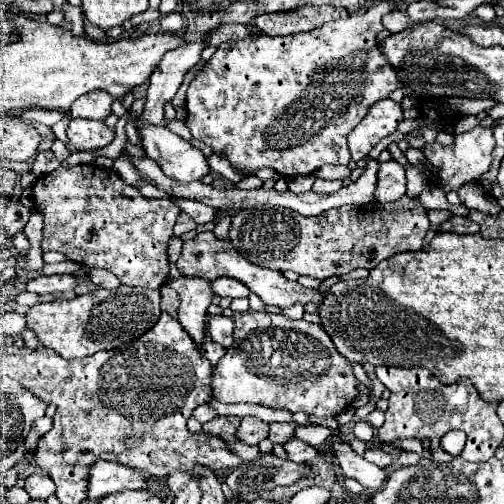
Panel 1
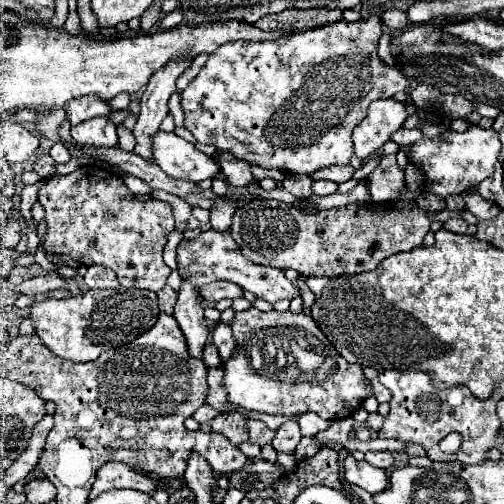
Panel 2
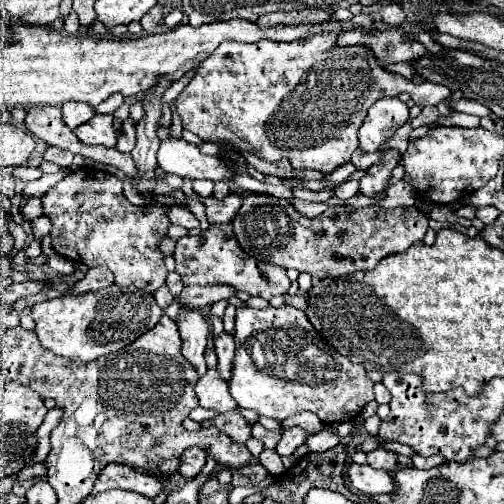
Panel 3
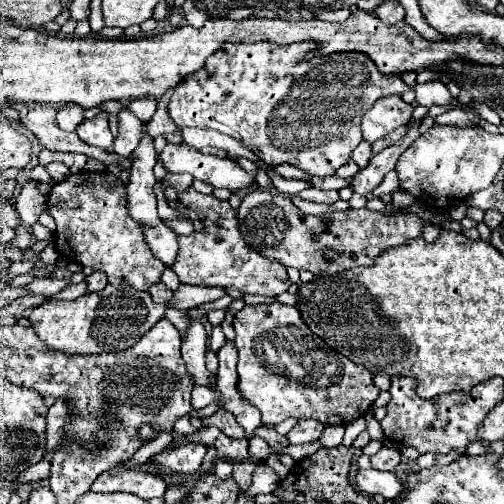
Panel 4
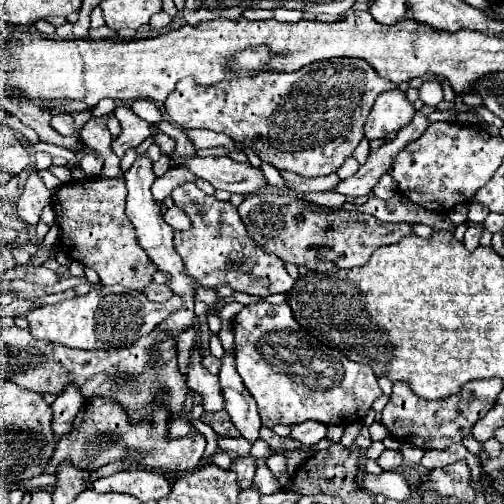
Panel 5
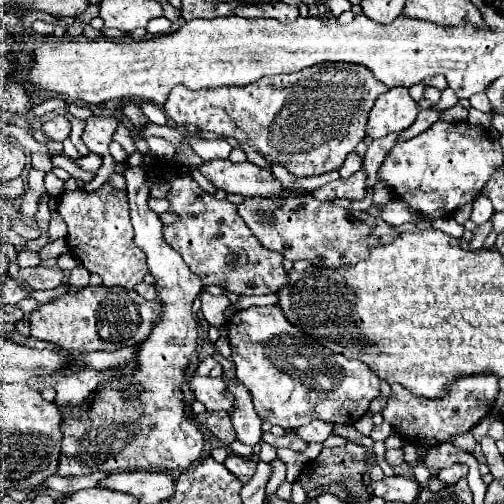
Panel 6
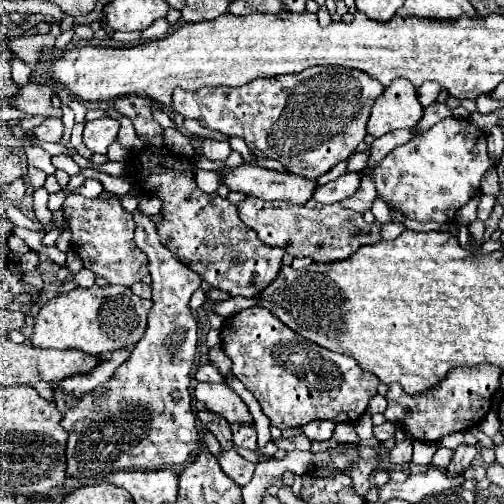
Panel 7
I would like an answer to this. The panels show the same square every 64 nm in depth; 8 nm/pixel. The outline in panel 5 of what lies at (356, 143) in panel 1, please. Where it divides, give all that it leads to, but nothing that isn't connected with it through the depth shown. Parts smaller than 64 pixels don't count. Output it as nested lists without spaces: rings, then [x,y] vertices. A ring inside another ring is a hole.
[[[390,90],[376,98],[372,112],[364,124],[364,134],[368,140],[386,138],[390,132],[398,132],[412,122],[416,108],[408,102],[402,90]]]

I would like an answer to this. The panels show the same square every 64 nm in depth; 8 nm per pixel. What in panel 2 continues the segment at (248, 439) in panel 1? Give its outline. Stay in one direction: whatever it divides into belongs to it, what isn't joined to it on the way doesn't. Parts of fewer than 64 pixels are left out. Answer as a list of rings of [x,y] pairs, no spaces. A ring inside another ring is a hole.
[[[248,418],[248,430],[250,430],[250,442],[260,444],[260,446],[270,444],[272,438],[274,438],[274,432],[270,428],[266,428],[266,424],[260,422],[260,420]]]

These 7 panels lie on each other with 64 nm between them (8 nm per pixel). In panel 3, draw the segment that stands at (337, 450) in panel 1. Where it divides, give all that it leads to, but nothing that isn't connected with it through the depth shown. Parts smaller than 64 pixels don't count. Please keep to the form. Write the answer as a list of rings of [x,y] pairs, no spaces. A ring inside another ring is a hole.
[[[352,464],[348,470],[348,478],[356,490],[368,496],[394,492],[394,478],[386,470],[372,470],[370,466]]]

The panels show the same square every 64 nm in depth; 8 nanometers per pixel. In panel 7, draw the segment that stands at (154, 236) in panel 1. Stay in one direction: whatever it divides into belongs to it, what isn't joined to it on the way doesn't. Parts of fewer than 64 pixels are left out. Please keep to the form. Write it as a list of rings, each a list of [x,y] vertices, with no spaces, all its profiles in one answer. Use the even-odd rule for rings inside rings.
[[[70,194],[64,202],[64,214],[70,218],[68,228],[72,232],[72,250],[84,260],[84,266],[96,276],[106,278],[110,284],[132,286],[148,274],[148,258],[134,244],[134,220],[128,214],[118,196],[110,194],[110,200],[100,202],[98,198],[84,198]]]

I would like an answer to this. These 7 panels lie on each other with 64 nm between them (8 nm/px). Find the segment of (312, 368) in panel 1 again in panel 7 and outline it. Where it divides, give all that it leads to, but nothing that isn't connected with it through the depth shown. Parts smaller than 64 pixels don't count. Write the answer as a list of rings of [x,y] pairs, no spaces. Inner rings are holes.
[[[252,306],[226,318],[220,338],[224,354],[232,360],[232,374],[256,396],[262,412],[280,430],[318,418],[352,424],[366,412],[368,400],[380,384],[372,372],[356,368],[356,360],[304,340],[266,308]]]

